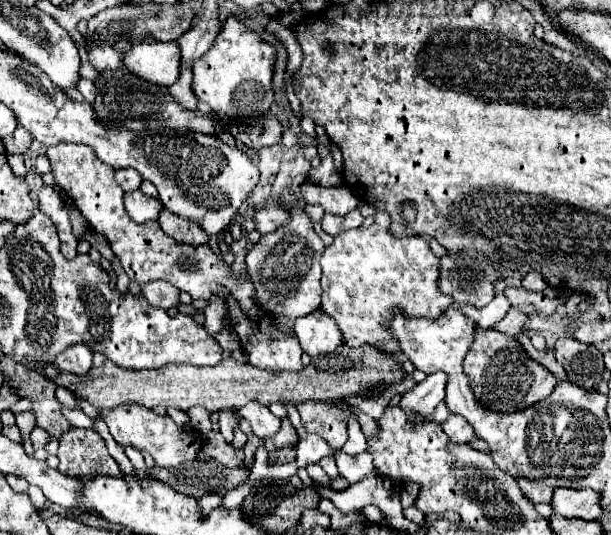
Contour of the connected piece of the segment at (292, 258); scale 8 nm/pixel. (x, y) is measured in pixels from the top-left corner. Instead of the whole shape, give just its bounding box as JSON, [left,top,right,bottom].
[246,208,324,320]

